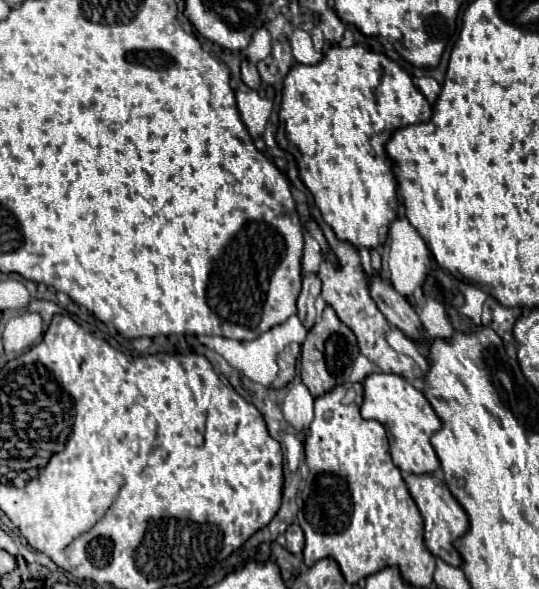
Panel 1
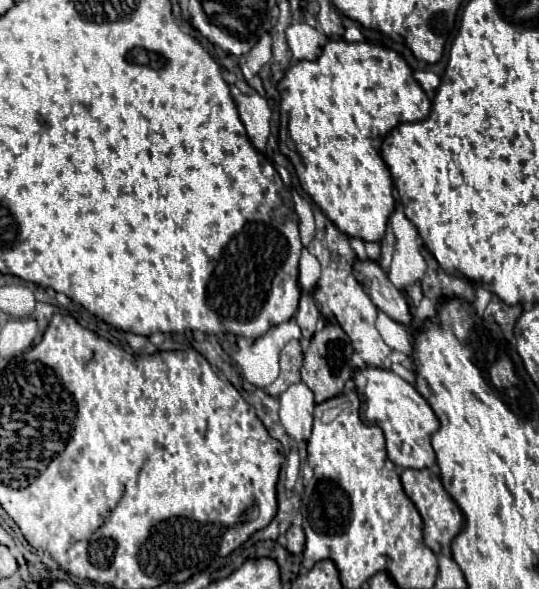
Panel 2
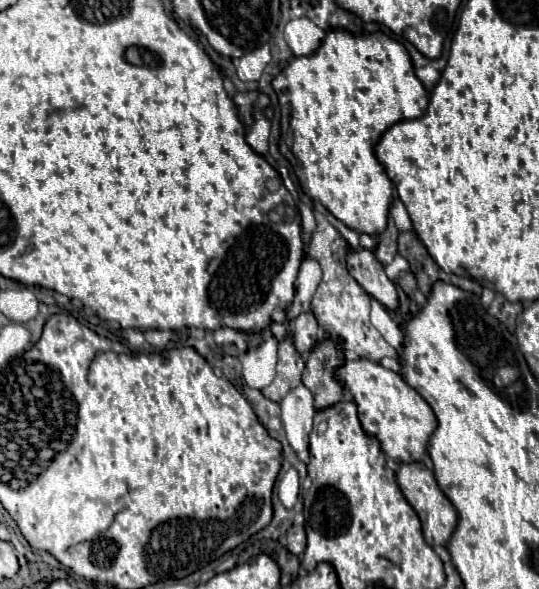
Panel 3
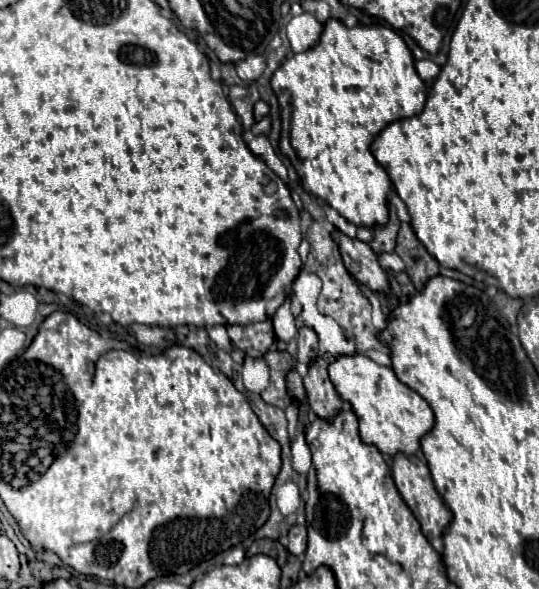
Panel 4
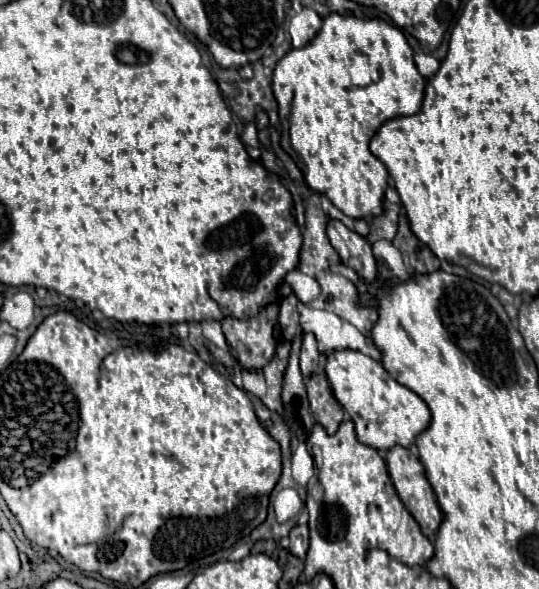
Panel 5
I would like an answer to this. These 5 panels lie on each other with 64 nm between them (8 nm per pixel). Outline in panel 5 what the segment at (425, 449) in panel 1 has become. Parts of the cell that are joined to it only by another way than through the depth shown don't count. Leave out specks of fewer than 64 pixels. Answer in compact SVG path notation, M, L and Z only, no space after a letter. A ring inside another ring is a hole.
M342 350L342 352L330 352L326 354L326 376L332 384L332 390L334 390L334 396L336 400L344 406L344 410L348 412L348 416L352 418L352 422L356 424L356 434L358 434L358 440L362 444L368 444L380 452L388 452L388 448L392 446L402 446L402 448L410 448L416 440L416 436L428 428L430 424L430 408L426 406L426 402L416 394L412 392L410 388L398 384L386 370L380 362L372 360L370 356L362 354L362 352L356 352L356 350Z

